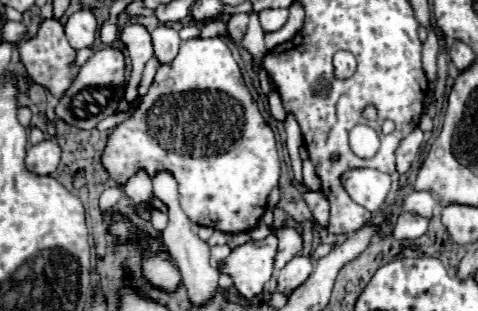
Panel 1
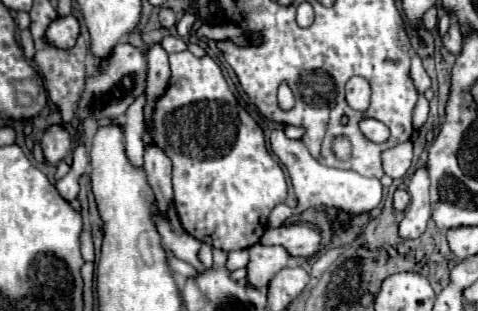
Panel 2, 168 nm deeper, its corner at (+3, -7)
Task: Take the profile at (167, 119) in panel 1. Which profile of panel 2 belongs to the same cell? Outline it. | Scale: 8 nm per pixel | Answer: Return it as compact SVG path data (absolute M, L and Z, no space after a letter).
M189 50L185 52L177 52L177 54L169 54L169 64L171 64L171 80L163 92L163 96L159 96L155 100L155 106L153 106L153 116L151 116L151 122L149 126L145 128L143 132L143 144L149 146L149 144L155 144L159 146L173 162L173 190L175 190L175 206L177 206L177 216L185 228L185 232L189 232L191 236L195 236L197 240L201 242L207 242L215 248L221 248L225 252L231 252L231 250L241 250L241 248L249 248L253 244L257 244L261 240L261 236L265 234L265 228L267 228L267 216L269 212L279 204L279 202L285 202L287 198L287 182L285 182L285 174L281 170L281 166L277 164L277 160L267 152L267 144L265 144L265 134L261 130L261 126L245 112L243 106L239 106L237 98L233 96L219 64L211 58L211 56L203 56L203 58L197 58L193 56Z

